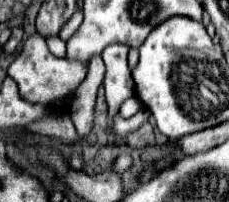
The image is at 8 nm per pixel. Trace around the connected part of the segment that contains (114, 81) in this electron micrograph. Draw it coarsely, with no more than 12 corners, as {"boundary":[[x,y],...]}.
{"boundary":[[113,43],[101,55],[111,119],[135,93],[127,67],[129,45]]}

